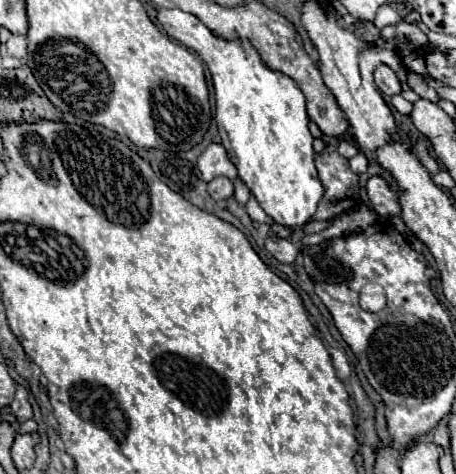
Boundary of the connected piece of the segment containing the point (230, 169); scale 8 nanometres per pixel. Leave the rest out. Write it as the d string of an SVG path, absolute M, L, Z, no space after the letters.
M209 145L201 157L199 157L199 171L203 175L203 181L213 181L215 177L227 177L231 181L237 179L237 169L235 165L229 161L227 151L223 149L223 145Z

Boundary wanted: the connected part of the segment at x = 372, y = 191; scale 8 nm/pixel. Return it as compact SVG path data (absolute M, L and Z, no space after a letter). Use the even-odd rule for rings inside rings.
M369 177L367 181L367 197L371 201L371 207L379 215L401 215L401 205L397 199L397 193L381 179L381 177Z

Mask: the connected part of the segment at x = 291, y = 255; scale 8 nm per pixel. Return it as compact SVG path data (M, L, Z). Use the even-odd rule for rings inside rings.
M267 237L265 239L265 249L281 263L293 263L295 257L299 255L297 245L293 245L287 239L279 239L279 237Z

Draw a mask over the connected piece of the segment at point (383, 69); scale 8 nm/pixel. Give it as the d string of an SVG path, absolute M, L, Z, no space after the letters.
M387 65L377 67L375 71L375 85L383 91L383 95L399 95L401 93L401 83L395 77L393 69Z

